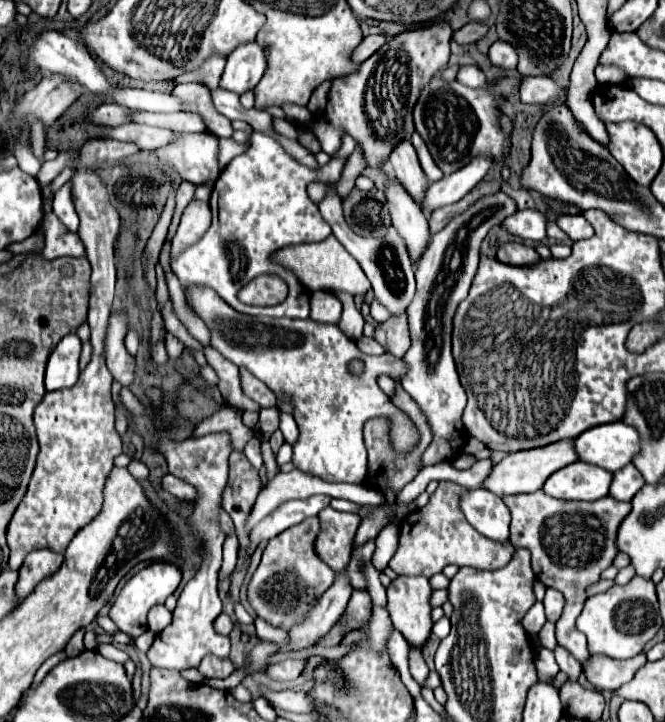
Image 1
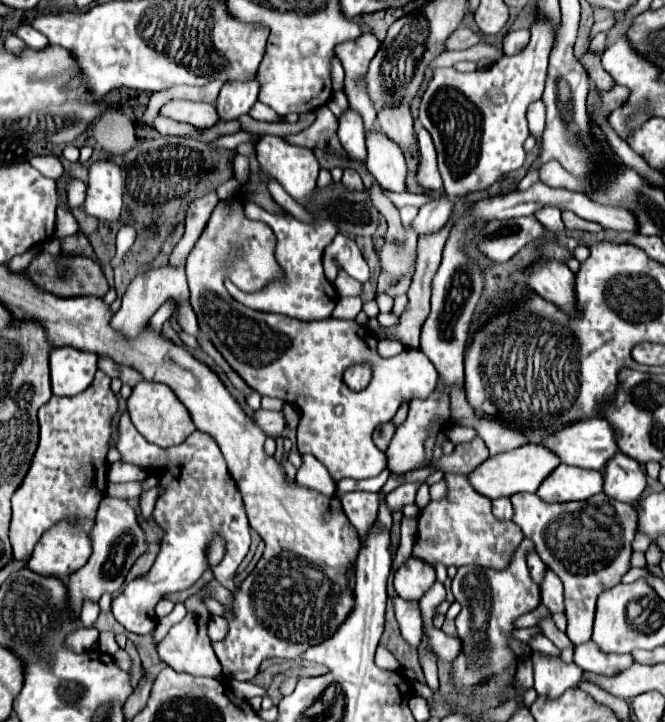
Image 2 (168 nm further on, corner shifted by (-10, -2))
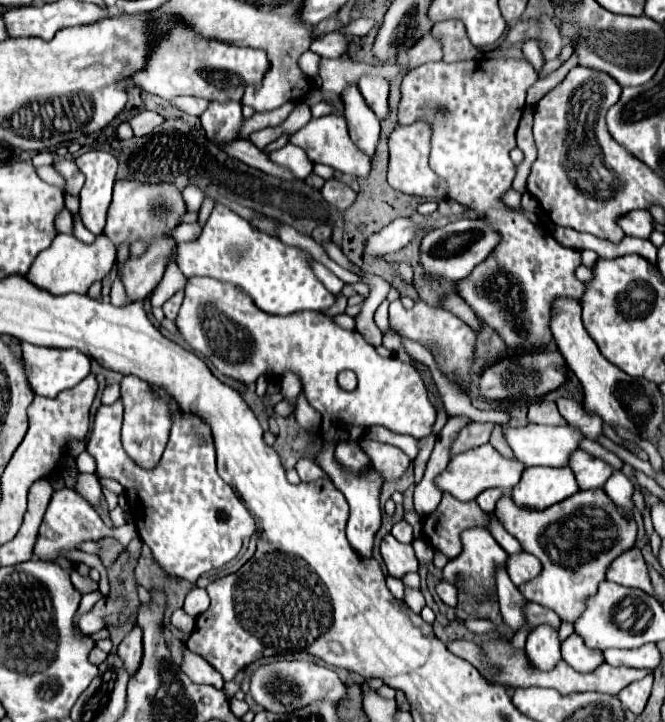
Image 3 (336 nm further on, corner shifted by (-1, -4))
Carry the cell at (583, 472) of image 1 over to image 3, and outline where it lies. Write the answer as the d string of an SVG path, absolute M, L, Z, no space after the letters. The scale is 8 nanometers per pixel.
M526 467L518 485L512 489L512 501L518 507L546 509L578 491L574 473L568 467Z

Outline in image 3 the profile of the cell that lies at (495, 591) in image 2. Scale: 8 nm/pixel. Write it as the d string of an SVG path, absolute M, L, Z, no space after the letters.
M472 527L472 529L462 531L460 541L462 541L462 553L458 557L450 559L448 565L442 569L444 579L458 587L460 601L464 601L466 595L470 595L472 599L484 599L486 593L494 589L494 565L498 565L498 563L506 565L508 555L506 555L506 551L502 551L502 547L498 547L496 539L484 527Z

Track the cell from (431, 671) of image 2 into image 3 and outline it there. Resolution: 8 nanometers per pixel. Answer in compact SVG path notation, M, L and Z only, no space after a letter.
M404 587L404 603L406 603L414 613L420 613L422 607L426 605L422 593L420 593L418 589L414 589L414 587Z

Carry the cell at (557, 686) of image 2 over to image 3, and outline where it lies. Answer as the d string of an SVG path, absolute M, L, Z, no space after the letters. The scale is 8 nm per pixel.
M538 625L534 631L530 631L526 641L526 655L534 667L540 667L542 671L548 671L558 663L560 657L560 639L558 629L550 625Z

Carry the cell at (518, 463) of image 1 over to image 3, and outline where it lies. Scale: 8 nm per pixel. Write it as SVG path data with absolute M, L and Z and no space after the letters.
M486 443L486 445L480 445L480 447L468 449L464 453L452 455L448 467L436 477L436 487L442 493L450 493L458 501L472 501L482 491L486 491L490 487L498 487L504 493L510 493L512 487L514 487L514 483L518 483L522 471L524 471L524 465L516 463L516 459L514 461L504 459L490 443Z

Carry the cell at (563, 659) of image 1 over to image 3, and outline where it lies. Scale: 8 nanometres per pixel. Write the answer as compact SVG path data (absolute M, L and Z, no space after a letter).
M496 567L496 587L498 587L498 601L500 601L502 617L514 631L518 631L526 623L524 613L522 613L526 599L522 599L522 593L510 581L504 567Z

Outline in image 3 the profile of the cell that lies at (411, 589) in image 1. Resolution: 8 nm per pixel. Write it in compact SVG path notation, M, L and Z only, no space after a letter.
M386 535L380 541L380 555L386 563L386 569L394 577L402 577L408 571L418 571L418 559L414 555L412 545L404 545L394 539L394 535Z

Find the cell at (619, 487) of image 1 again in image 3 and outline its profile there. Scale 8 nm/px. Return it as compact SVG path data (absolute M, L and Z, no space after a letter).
M582 449L572 451L568 467L572 469L576 483L580 489L594 489L594 487L604 487L606 479L612 475L614 467L608 465L606 461L588 455Z

